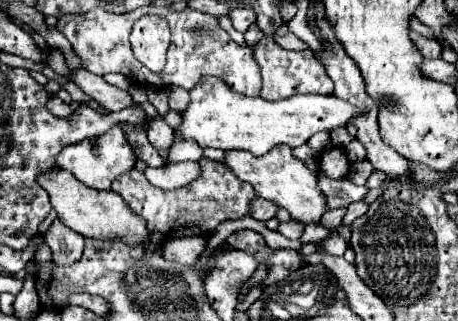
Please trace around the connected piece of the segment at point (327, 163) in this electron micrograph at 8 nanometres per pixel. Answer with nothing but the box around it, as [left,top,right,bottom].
[319,148,351,178]

